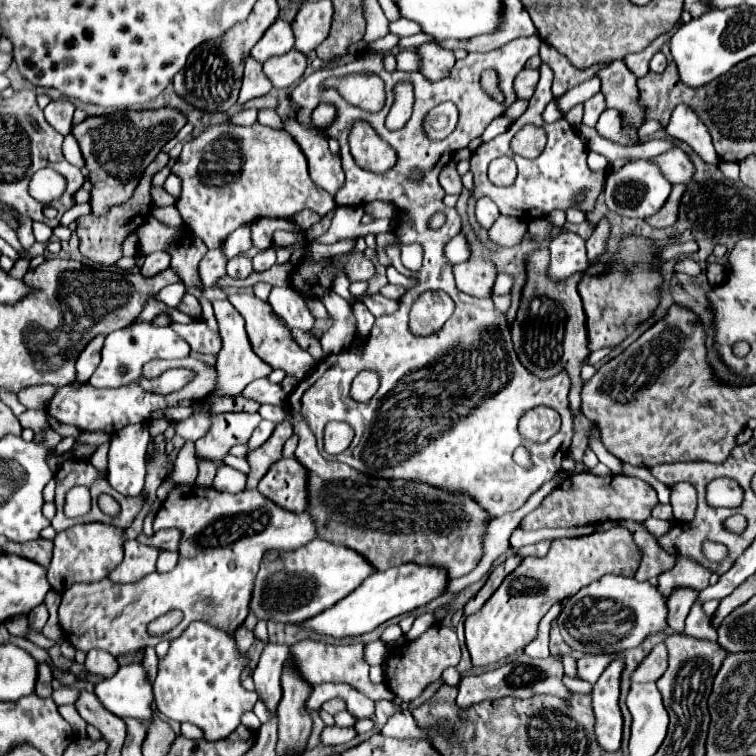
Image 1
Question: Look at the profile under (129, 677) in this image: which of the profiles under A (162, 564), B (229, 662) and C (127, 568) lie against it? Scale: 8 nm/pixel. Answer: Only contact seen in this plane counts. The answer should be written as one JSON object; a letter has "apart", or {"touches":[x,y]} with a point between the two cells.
{"A":"apart","B":{"touches":[152,692]},"C":"apart"}

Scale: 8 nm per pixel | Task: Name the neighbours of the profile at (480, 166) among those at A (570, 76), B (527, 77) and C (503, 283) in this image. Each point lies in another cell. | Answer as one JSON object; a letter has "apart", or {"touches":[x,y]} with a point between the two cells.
{"A":{"touches":[552,77]},"B":{"touches":[536,85]},"C":"apart"}

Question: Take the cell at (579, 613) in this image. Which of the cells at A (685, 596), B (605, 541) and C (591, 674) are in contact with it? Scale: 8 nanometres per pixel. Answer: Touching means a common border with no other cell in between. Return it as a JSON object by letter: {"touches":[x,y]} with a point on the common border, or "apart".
{"A":{"touches":[667,614]},"B":{"touches":[598,579]},"C":{"touches":[601,654]}}

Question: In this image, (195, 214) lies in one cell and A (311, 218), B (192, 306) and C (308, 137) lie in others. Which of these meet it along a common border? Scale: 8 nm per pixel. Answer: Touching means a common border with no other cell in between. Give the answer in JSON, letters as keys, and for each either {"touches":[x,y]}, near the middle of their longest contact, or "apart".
{"A":{"touches":[309,209]},"B":"apart","C":{"touches":[307,165]}}

